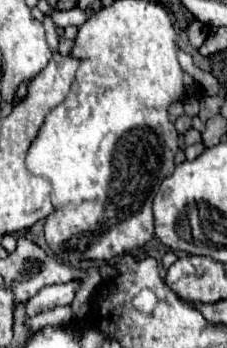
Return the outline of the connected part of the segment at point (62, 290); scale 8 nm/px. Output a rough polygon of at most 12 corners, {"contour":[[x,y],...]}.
{"contour":[[79,279],[43,287],[27,301],[33,317],[57,305],[71,305]]}

